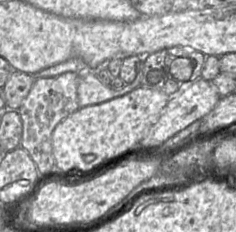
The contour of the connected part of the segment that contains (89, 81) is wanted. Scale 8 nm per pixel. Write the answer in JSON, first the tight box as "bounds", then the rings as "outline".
{"bounds":[77,71,142,107],"outline":[[[94,71],[81,74],[77,88],[80,107],[100,104],[113,98],[123,96],[141,86],[142,74],[138,74],[132,83],[126,84],[119,90],[104,85]]]}

